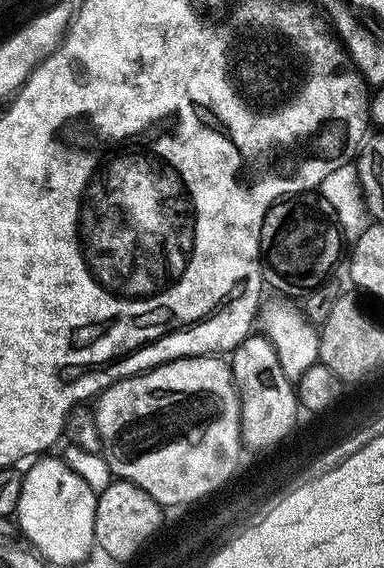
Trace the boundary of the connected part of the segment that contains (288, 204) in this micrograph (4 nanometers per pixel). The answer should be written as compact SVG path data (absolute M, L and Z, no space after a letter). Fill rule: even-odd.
M297 194L276 201L262 222L260 235L260 267L264 283L280 292L307 294L333 275L332 267L340 260L340 247L346 240L341 235L339 218L326 197L319 194Z

